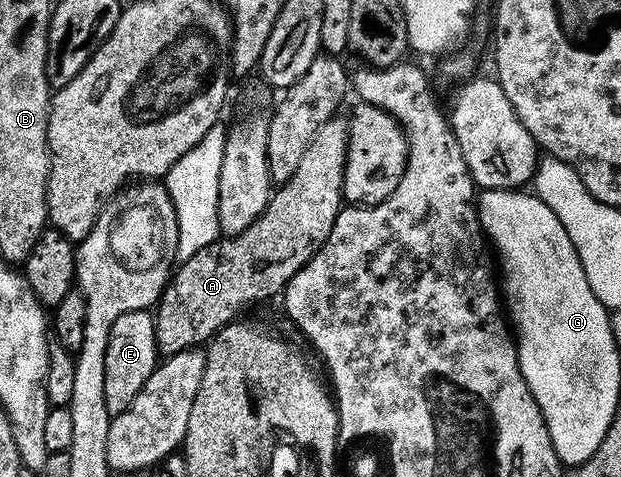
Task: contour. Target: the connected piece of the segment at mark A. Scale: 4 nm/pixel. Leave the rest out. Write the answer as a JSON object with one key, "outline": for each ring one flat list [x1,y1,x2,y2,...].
{"outline":[[335,115,330,117,326,123,313,135,312,141,304,151,304,157,300,160,300,165,296,168,295,174,292,175,286,184,279,184,273,190,272,196,266,205,266,209,259,215,258,218,244,231,234,236,219,236,218,240,208,243,208,247,200,247,200,251,196,251,196,255,185,258,181,262,182,266,175,268,171,272,169,280,166,282,166,288,162,290,161,297,156,302,156,310,153,314,154,319,154,334,156,335,156,343,158,344,159,354,163,358,176,355,177,352,182,352,185,349,193,349,195,347,202,347,209,342,210,338,223,329,224,326,230,324,239,316,241,309,248,305,254,305,257,301,266,301,269,297,274,297,285,290,288,282,294,278,296,271,300,271,312,259,312,255,316,255,316,251,320,251,320,247,328,239,328,235,332,231,332,223,336,223,336,215,339,209,343,208,344,198,342,195,342,172,344,171,344,163,346,162,346,144,348,143,348,127,349,120,345,116]]}

